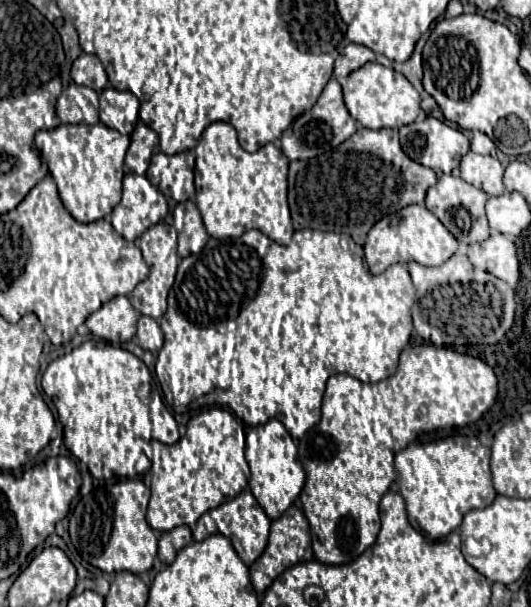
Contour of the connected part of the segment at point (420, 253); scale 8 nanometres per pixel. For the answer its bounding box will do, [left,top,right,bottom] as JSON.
[365,205,459,273]

